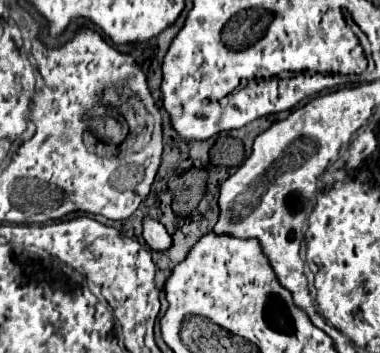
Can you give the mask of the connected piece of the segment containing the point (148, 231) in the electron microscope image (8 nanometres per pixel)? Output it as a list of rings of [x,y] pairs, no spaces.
[[[150,218],[144,220],[144,240],[150,250],[168,250],[172,246],[172,238],[166,228]]]

